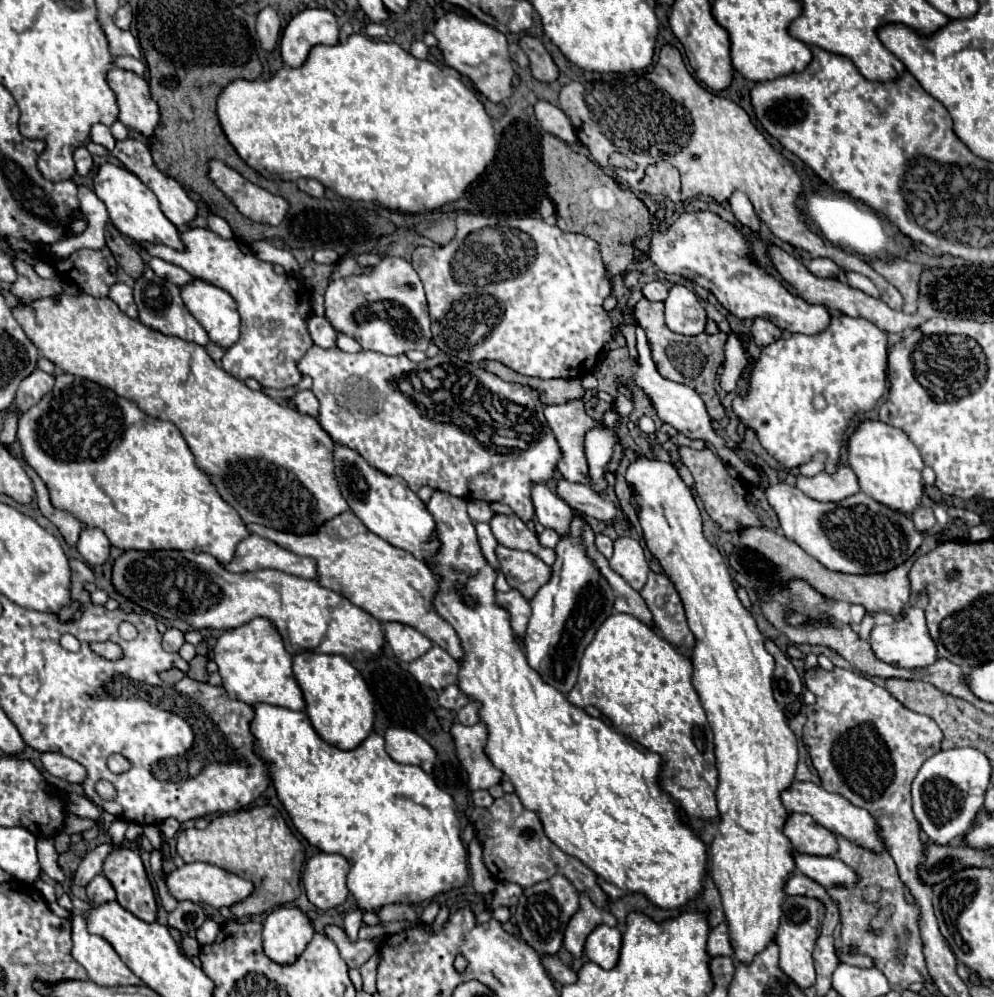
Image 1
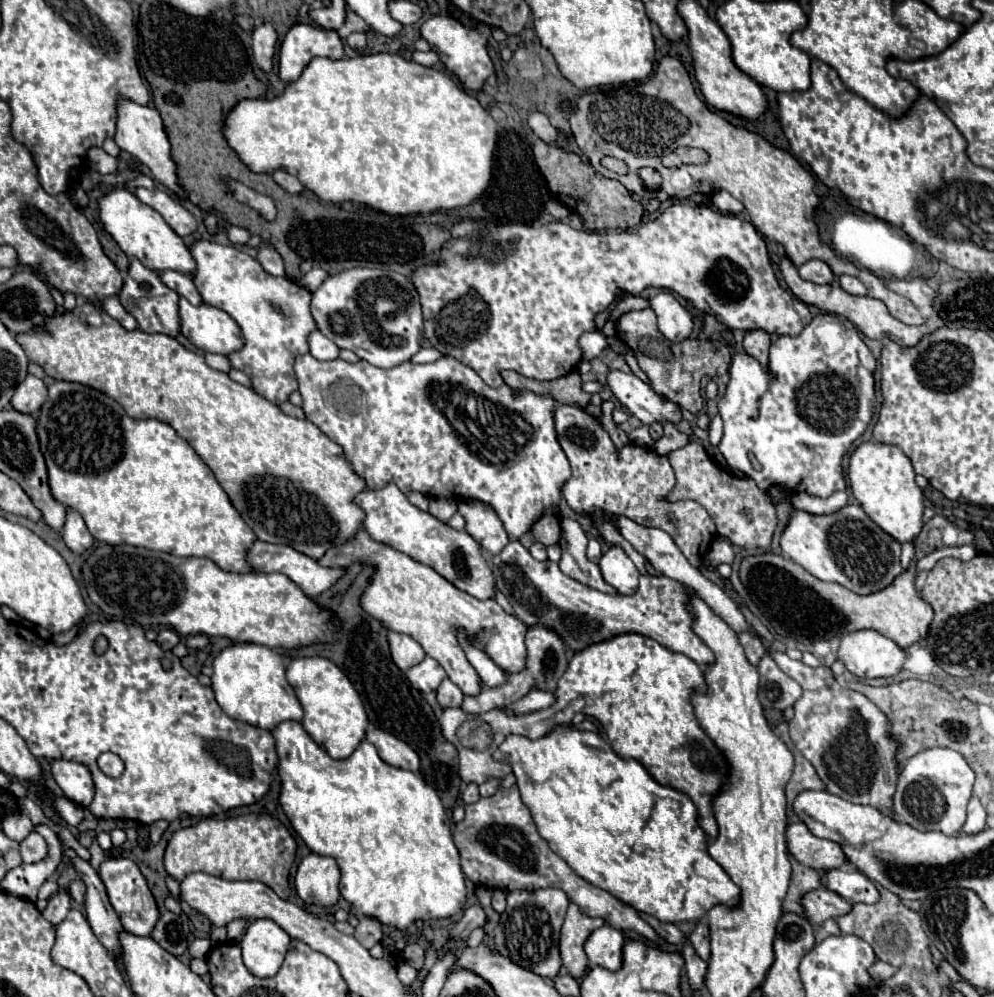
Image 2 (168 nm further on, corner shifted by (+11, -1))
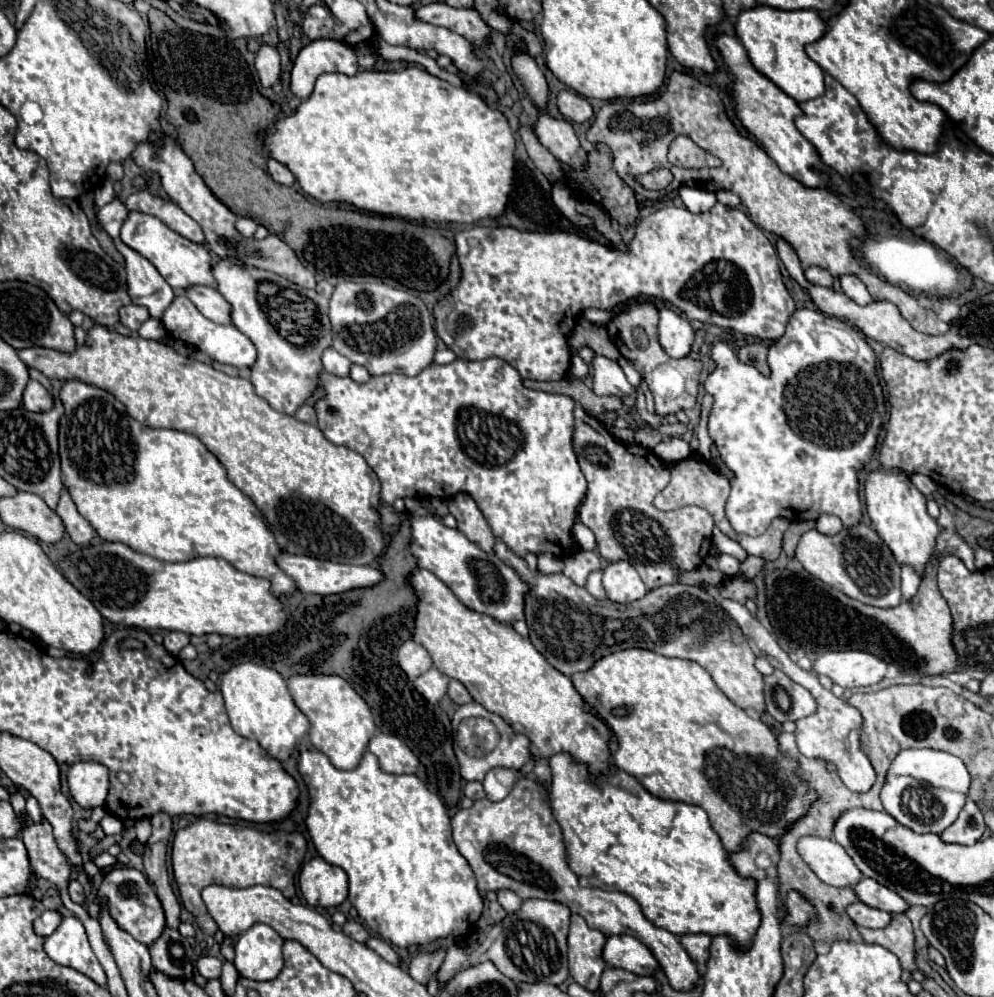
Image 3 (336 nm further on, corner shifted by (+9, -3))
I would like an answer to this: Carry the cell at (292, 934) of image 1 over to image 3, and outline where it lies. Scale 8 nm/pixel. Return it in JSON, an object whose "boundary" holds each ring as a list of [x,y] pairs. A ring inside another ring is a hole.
{"boundary":[[[253,925],[237,937],[233,965],[241,977],[271,981],[283,967],[283,939],[269,925]]]}

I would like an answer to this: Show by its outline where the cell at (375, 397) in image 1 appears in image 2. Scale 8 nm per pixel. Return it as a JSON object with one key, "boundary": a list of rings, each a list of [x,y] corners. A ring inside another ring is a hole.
{"boundary":[[[305,353],[295,359],[295,375],[299,381],[299,391],[303,395],[303,411],[305,411],[307,419],[311,423],[315,423],[331,441],[335,441],[337,445],[343,447],[345,459],[351,463],[353,471],[365,479],[367,489],[381,489],[389,481],[395,481],[403,493],[419,491],[419,493],[431,495],[431,497],[483,501],[495,509],[495,513],[499,515],[499,519],[503,521],[503,525],[509,533],[509,539],[519,539],[525,531],[529,531],[533,527],[533,523],[541,517],[541,511],[545,507],[559,505],[559,501],[561,501],[561,487],[571,477],[571,469],[569,469],[569,461],[567,461],[563,449],[557,443],[557,433],[555,433],[555,425],[553,425],[553,409],[557,403],[547,395],[537,395],[527,389],[515,391],[507,385],[501,385],[499,389],[491,389],[471,367],[467,367],[451,357],[441,357],[441,359],[437,359],[433,363],[425,363],[425,365],[401,363],[391,369],[381,369],[381,367],[375,367],[375,365],[363,361],[363,359],[357,363],[347,363],[339,357],[333,361],[319,361],[313,355]]]}

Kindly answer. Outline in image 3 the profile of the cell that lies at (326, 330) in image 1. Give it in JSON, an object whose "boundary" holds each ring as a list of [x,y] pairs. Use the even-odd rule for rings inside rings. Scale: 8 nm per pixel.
{"boundary":[[[329,347],[323,353],[323,367],[327,373],[333,373],[337,377],[347,377],[351,369],[351,361],[347,357],[341,357],[341,353],[337,353],[333,347]]]}

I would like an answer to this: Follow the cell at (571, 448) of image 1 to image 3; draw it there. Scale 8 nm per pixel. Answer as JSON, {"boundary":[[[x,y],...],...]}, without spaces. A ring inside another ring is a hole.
{"boundary":[[[575,405],[575,453],[581,465],[581,471],[589,483],[585,501],[579,507],[579,519],[595,533],[599,555],[607,561],[629,561],[645,581],[649,589],[657,589],[661,585],[673,585],[679,581],[679,571],[693,571],[703,563],[711,547],[711,531],[713,519],[711,515],[697,507],[697,511],[659,511],[653,505],[655,495],[667,487],[669,483],[669,467],[653,455],[647,459],[649,451],[641,445],[623,445],[615,441],[609,431],[591,415],[583,411],[581,405]]]}

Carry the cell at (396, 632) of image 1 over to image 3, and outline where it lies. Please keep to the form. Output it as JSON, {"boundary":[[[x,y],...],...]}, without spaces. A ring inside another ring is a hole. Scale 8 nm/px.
{"boundary":[[[405,641],[399,649],[399,667],[405,671],[405,675],[413,681],[417,679],[421,673],[429,671],[433,665],[431,655],[427,653],[427,649],[423,649],[419,643],[415,641]]]}

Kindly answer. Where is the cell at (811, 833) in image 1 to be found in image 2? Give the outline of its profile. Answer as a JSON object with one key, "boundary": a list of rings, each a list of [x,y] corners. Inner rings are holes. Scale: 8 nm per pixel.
{"boundary":[[[801,821],[787,827],[787,849],[799,863],[817,871],[829,871],[845,865],[841,847],[833,841],[815,837]]]}

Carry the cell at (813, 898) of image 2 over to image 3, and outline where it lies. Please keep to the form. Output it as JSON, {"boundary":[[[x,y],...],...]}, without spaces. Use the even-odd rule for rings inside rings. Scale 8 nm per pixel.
{"boundary":[[[861,901],[849,905],[847,913],[859,927],[871,927],[871,929],[881,929],[881,927],[889,925],[889,921],[893,919],[893,915],[879,911],[879,909],[873,909]]]}

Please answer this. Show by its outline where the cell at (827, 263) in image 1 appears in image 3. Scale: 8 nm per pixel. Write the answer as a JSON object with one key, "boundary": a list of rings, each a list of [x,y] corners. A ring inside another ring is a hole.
{"boundary":[[[809,267],[805,271],[805,277],[813,285],[823,285],[823,287],[831,287],[833,285],[833,277],[829,275],[829,271],[825,271],[821,267]]]}

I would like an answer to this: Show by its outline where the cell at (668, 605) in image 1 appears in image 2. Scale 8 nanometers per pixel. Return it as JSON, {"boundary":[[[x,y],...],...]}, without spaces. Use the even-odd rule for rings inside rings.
{"boundary":[[[511,541],[491,559],[491,571],[495,575],[497,589],[507,597],[515,615],[525,625],[541,621],[555,627],[567,641],[571,653],[621,633],[641,633],[671,651],[687,655],[699,667],[713,661],[711,649],[691,631],[691,615],[685,607],[687,595],[683,593],[685,585],[665,575],[641,575],[639,587],[633,595],[605,595],[563,575],[557,563],[533,559],[519,541]]]}

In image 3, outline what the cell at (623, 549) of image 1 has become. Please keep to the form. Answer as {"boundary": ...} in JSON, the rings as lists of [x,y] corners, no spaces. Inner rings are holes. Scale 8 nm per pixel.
{"boundary":[[[627,561],[611,563],[603,571],[603,587],[607,591],[607,599],[613,603],[637,601],[647,593],[647,587],[643,585],[639,573]]]}

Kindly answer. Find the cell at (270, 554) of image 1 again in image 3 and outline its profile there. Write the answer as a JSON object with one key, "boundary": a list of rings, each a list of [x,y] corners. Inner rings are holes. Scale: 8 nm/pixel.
{"boundary":[[[279,555],[277,565],[299,585],[303,593],[319,593],[319,595],[335,595],[335,593],[345,593],[349,589],[369,589],[377,585],[383,577],[383,573],[377,567],[357,567],[357,565],[343,565],[343,563],[331,563],[331,561],[321,561],[315,557],[305,557],[305,555]]]}

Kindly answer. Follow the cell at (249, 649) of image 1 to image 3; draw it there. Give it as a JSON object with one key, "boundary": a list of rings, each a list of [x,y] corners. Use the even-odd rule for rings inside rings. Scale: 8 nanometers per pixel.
{"boundary":[[[255,663],[235,665],[221,677],[221,693],[233,731],[247,739],[259,741],[271,759],[281,763],[287,761],[309,733],[307,717],[297,709],[285,679],[275,669]]]}

